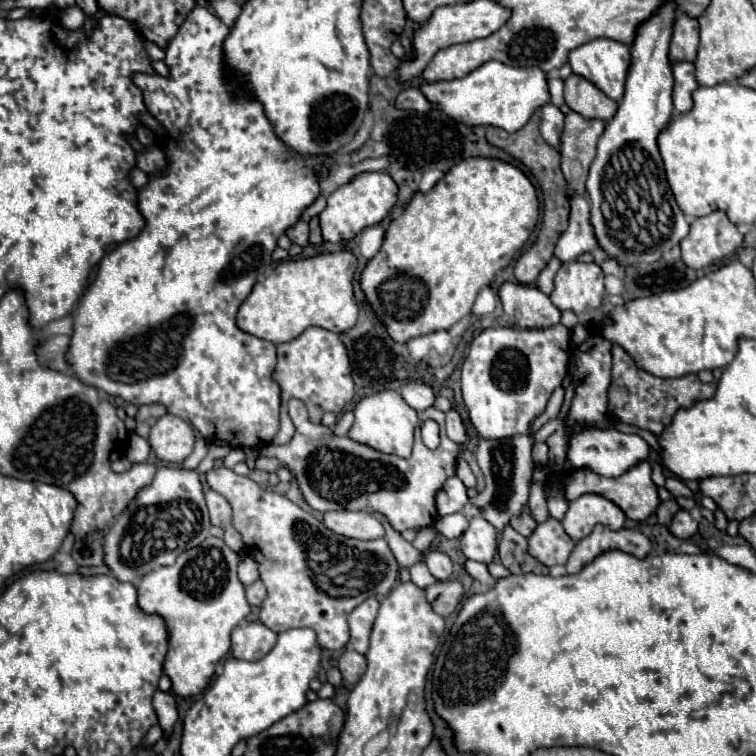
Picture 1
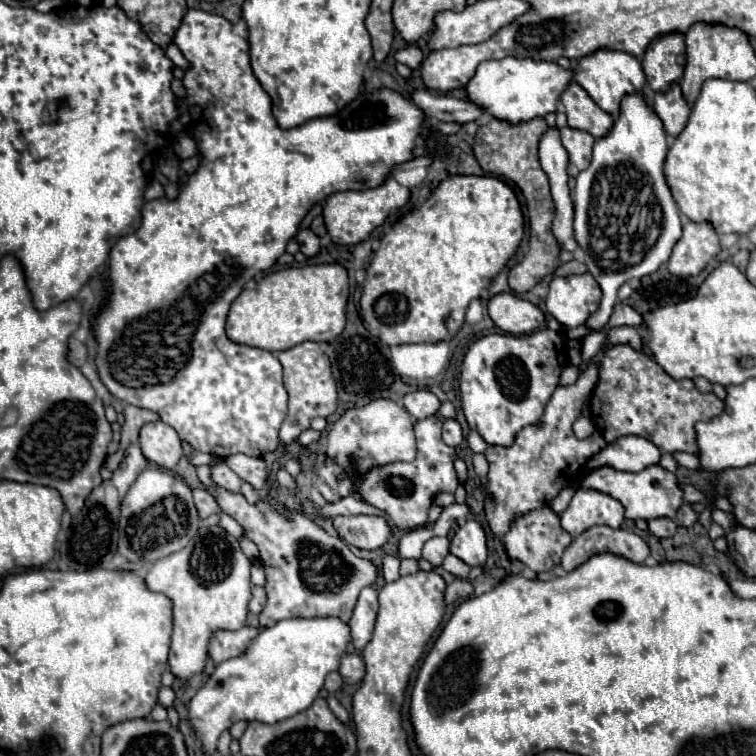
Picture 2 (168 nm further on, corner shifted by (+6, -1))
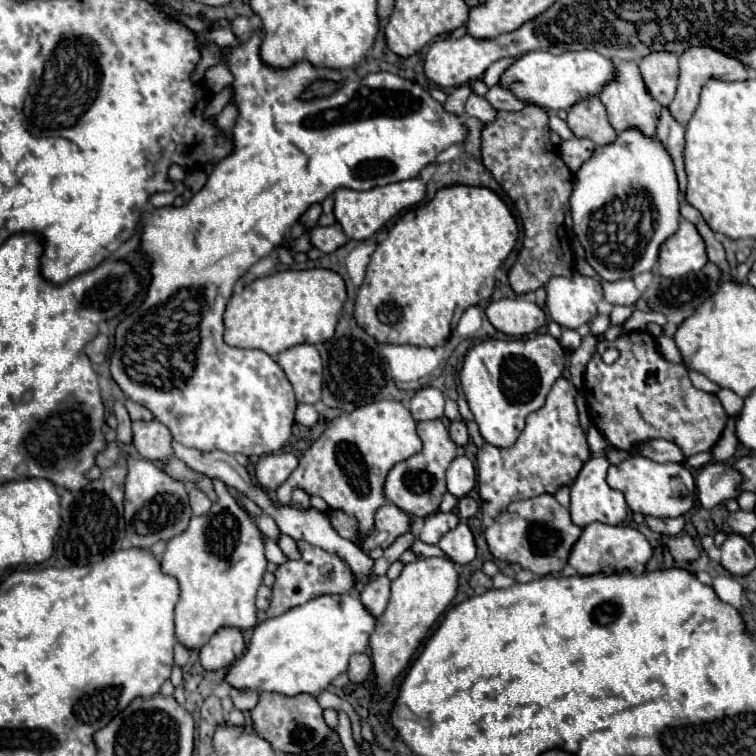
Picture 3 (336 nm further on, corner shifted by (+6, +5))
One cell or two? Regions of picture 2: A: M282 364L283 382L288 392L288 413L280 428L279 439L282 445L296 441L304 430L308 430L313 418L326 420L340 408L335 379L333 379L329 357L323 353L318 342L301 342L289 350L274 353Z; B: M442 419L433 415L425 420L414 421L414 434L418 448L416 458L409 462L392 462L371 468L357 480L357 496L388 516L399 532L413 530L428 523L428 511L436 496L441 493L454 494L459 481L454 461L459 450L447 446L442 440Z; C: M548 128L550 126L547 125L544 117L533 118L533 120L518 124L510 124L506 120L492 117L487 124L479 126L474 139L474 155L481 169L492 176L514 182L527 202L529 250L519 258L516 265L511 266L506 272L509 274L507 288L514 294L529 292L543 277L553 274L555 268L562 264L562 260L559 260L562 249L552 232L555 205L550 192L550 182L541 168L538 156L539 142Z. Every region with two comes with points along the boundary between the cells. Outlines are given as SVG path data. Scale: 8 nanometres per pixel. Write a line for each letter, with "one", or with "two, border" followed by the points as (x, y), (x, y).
A: one
B: one
C: one

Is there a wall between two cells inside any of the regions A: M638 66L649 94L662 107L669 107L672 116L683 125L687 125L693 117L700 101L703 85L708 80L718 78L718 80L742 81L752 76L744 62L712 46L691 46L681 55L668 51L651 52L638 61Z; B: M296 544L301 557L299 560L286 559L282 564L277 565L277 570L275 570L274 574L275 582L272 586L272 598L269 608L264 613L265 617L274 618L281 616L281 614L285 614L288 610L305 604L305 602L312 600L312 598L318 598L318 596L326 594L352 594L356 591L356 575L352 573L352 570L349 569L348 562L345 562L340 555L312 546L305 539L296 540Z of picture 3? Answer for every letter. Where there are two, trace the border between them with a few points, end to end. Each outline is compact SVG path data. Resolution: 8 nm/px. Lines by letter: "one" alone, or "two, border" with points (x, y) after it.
A: two, border (678, 55), (679, 73), (675, 92), (668, 104), (669, 106)
B: one

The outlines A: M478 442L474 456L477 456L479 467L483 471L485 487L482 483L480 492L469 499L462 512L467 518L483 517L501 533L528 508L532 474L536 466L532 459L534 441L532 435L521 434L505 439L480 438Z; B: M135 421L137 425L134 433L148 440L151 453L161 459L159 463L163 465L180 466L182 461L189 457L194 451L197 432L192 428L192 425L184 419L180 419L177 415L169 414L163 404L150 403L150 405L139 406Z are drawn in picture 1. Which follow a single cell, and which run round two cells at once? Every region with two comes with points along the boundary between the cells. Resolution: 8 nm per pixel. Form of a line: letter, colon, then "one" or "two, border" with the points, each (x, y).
A: one
B: two, border (167, 413), (163, 414), (150, 427), (148, 439)

